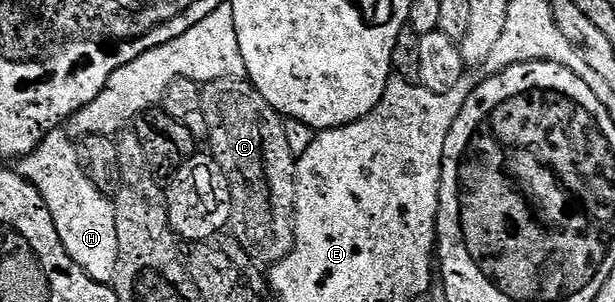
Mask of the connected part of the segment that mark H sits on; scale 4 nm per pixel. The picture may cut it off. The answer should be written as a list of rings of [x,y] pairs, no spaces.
[[[55,131],[49,133],[27,157],[21,158],[20,165],[22,165],[20,166],[22,176],[36,187],[36,191],[44,199],[44,203],[52,215],[52,223],[56,223],[60,243],[64,243],[64,251],[68,251],[71,259],[89,277],[96,279],[102,285],[110,285],[114,280],[117,259],[114,202],[107,194],[96,188],[92,179],[88,179],[88,175],[84,175],[84,171],[78,162],[78,150],[69,132]]]

